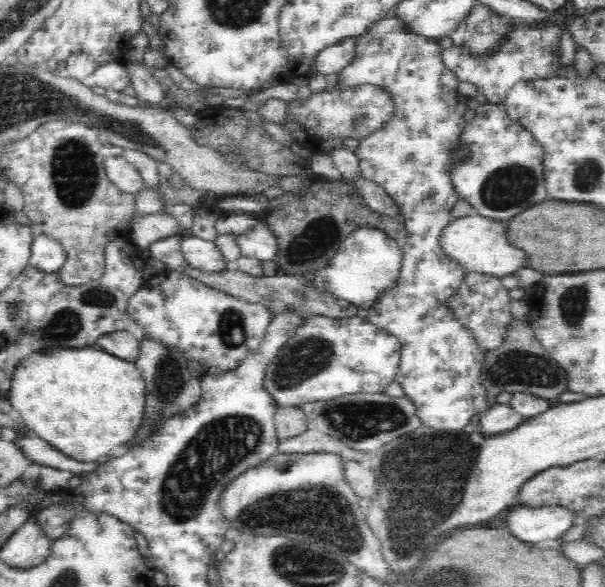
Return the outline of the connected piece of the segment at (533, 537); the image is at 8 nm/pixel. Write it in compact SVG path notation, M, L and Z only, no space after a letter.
M518 505L506 515L506 529L529 545L553 545L577 521L569 508L552 505L531 508Z

